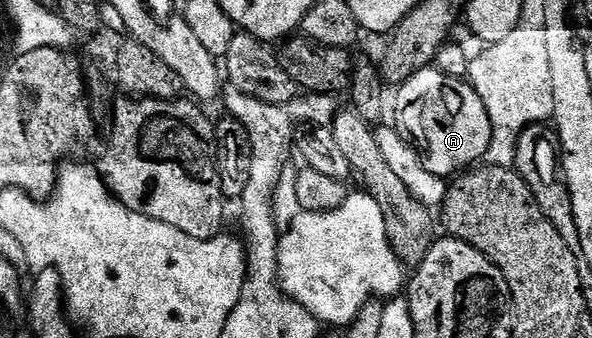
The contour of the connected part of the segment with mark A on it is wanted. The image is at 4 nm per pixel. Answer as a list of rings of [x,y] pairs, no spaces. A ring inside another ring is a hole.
[[[429,66],[414,73],[408,81],[402,83],[395,94],[396,98],[390,104],[390,124],[405,142],[413,145],[419,152],[424,168],[432,175],[450,178],[483,159],[490,136],[489,118],[476,91],[467,81],[449,77],[440,73],[437,67]]]

